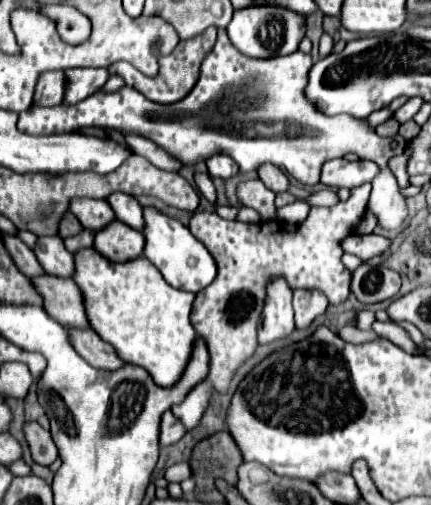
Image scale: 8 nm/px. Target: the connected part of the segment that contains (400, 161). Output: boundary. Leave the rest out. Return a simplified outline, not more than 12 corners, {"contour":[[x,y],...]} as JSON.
{"contour":[[408,150],[390,160],[390,170],[400,188],[408,188]]}

